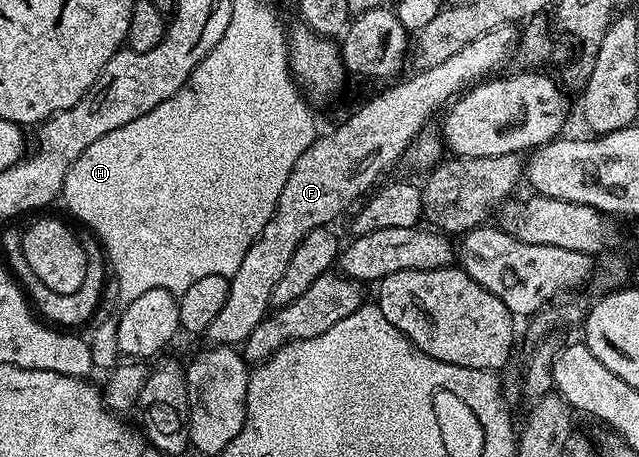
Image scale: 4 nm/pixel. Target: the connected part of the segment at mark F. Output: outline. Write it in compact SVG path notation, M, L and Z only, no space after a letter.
M514 24L502 25L493 31L485 31L485 35L477 35L473 43L465 43L461 51L449 55L449 59L442 63L424 68L419 71L423 73L415 73L404 81L391 83L396 85L369 98L332 133L316 136L301 159L293 163L293 171L289 171L289 179L285 179L285 187L281 187L281 199L269 223L256 233L255 240L246 246L241 263L234 266L229 277L229 299L225 307L221 307L217 319L209 323L205 334L211 345L242 346L253 327L257 327L272 308L271 292L277 287L281 275L285 275L285 267L289 267L297 243L301 243L309 231L330 226L330 221L337 220L351 204L354 206L372 190L380 180L378 177L411 147L434 109L443 104L446 106L463 90L494 74L491 73L494 69L501 68L516 48L515 29Z

